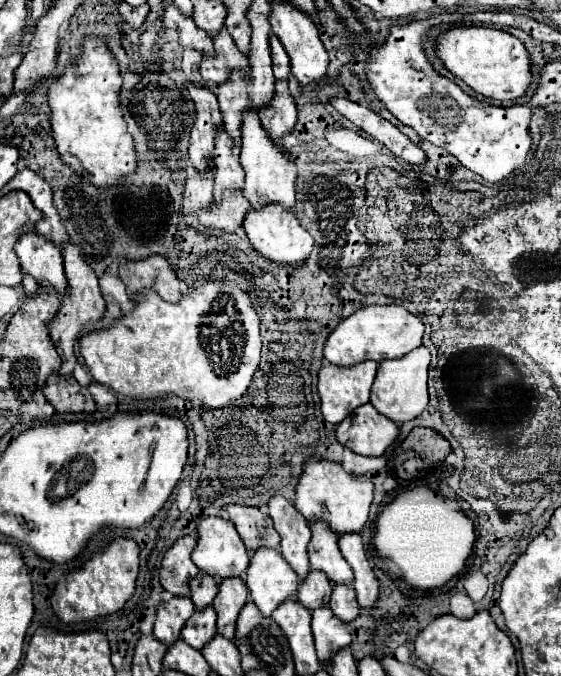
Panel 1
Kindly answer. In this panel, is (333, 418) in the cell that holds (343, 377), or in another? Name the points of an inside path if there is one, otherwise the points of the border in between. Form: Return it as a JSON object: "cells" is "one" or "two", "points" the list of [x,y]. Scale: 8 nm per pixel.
{"cells":"one","points":[[340,409]]}

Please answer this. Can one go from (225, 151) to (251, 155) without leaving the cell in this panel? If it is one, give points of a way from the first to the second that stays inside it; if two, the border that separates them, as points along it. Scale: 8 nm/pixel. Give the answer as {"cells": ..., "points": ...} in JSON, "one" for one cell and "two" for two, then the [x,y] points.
{"cells":"two","points":[[241,146],[241,154],[239,157],[239,161],[242,165],[243,171],[245,172],[245,184],[243,185],[242,192]]}

